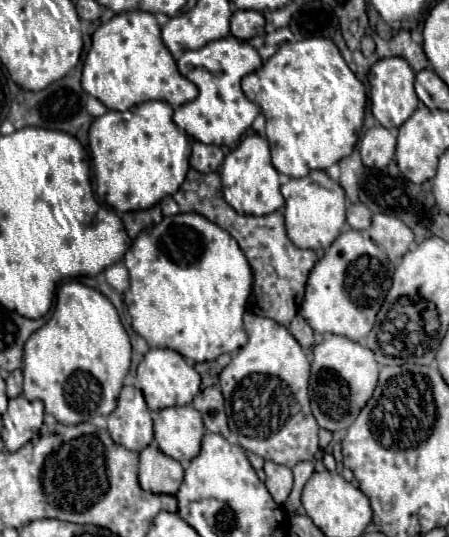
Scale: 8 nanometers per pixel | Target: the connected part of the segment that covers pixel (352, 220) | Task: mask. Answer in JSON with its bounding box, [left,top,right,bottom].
[348,204,372,230]

